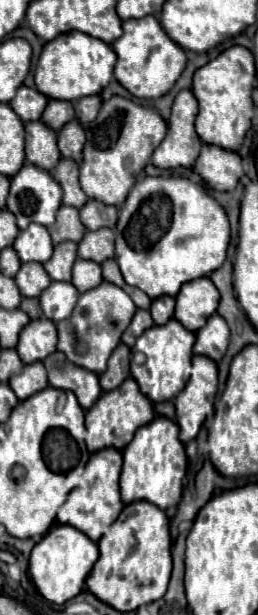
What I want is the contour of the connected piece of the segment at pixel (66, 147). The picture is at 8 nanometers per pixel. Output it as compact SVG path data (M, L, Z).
M79 120L67 122L57 134L61 156L67 156L79 164L83 158L83 144L85 144L85 130L81 128Z

